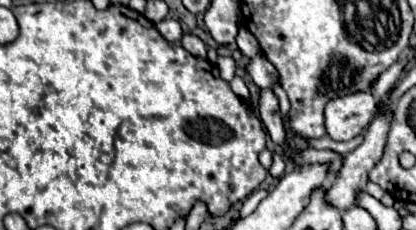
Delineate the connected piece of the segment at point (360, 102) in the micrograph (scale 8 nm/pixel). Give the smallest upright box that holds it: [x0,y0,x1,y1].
[324,92,376,142]

